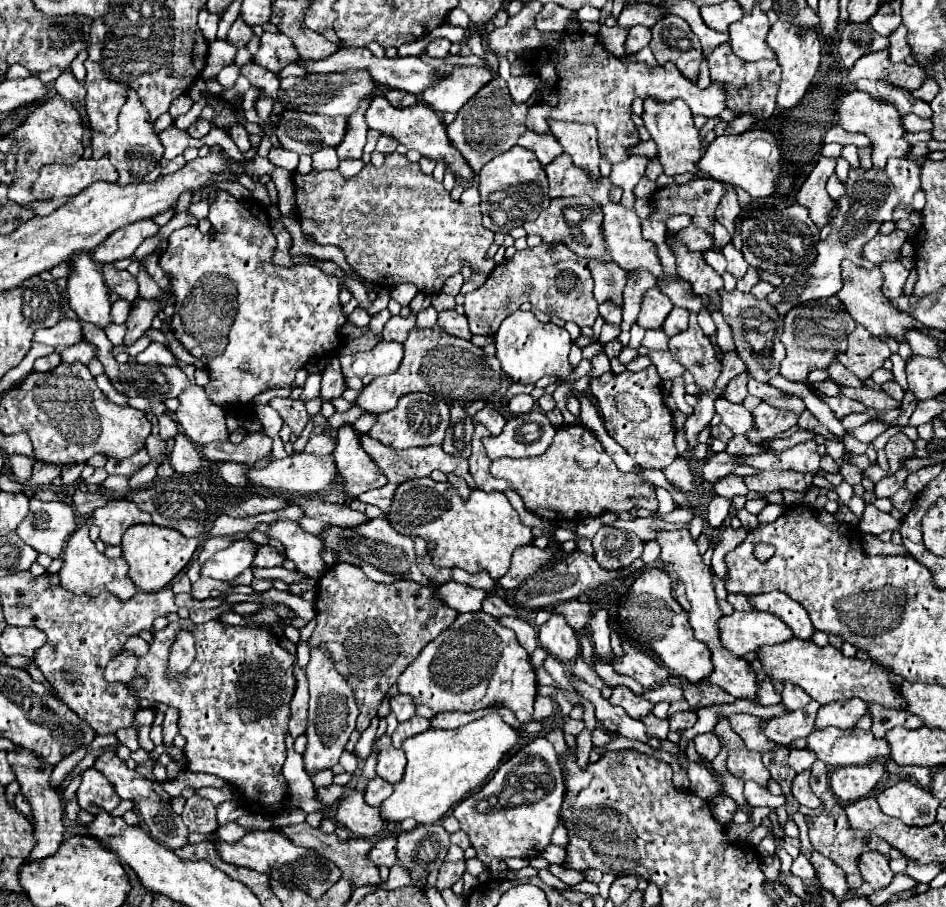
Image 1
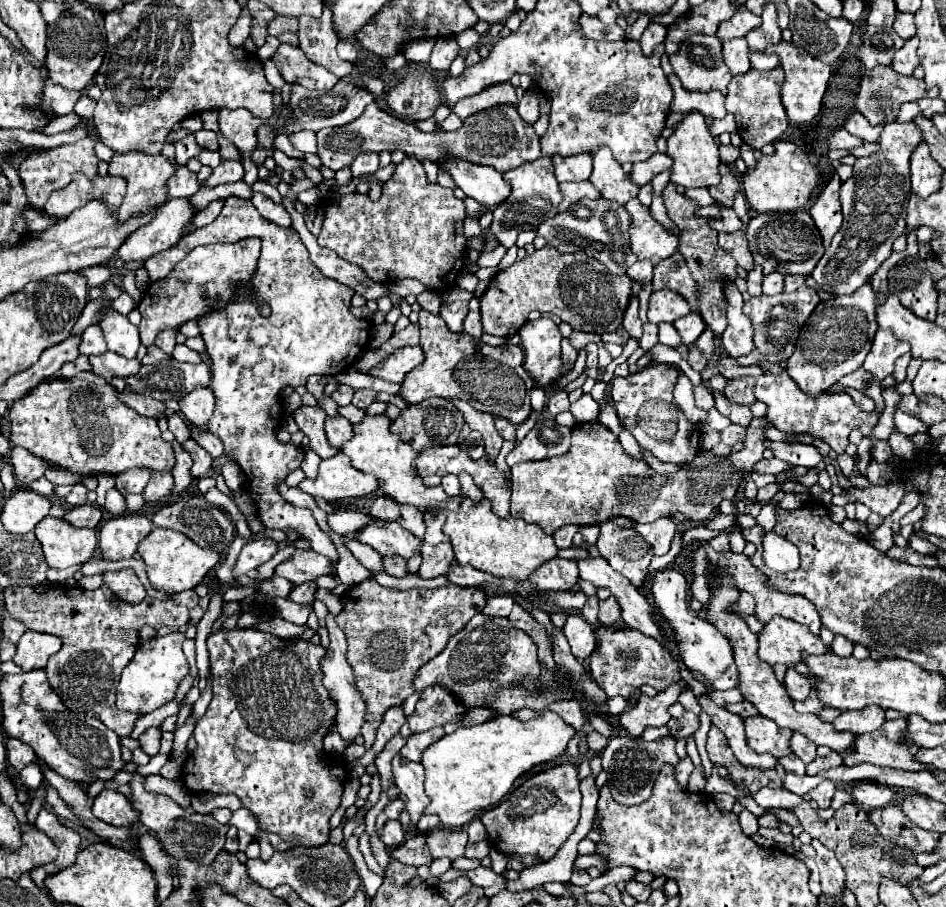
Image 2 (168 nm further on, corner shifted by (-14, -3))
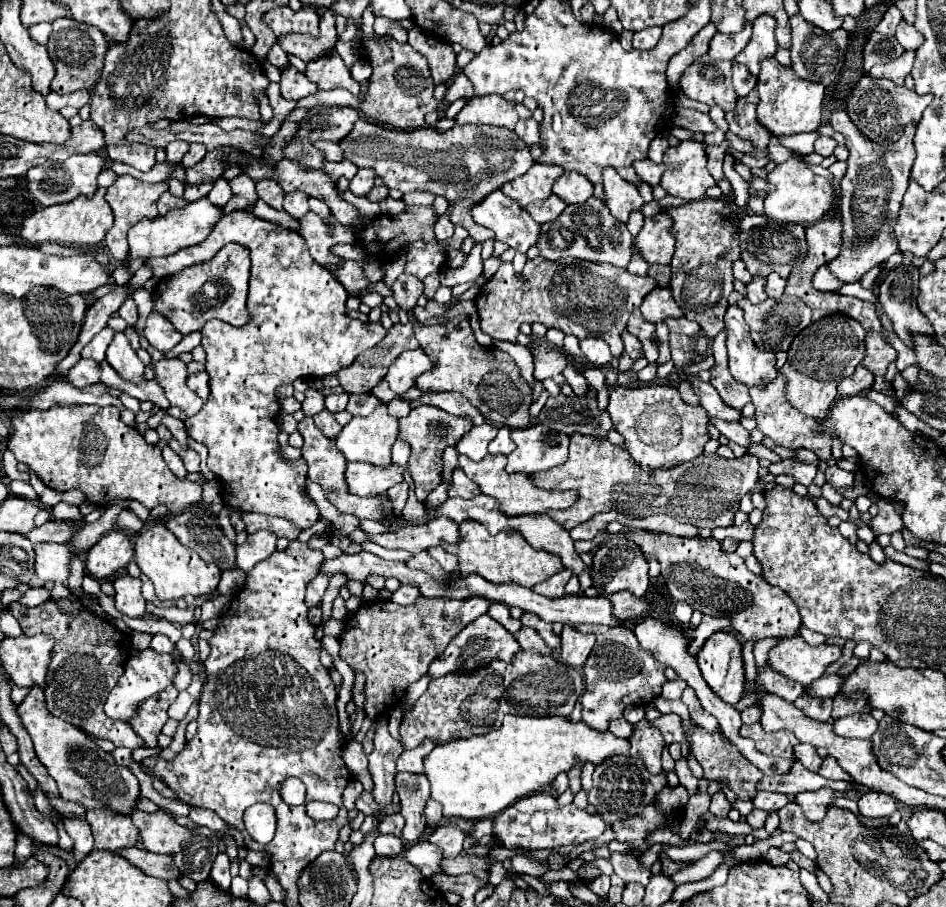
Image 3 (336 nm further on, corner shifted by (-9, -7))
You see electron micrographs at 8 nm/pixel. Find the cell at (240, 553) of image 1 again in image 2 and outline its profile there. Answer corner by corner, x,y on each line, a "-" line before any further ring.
261,538
261,540
253,540
247,542
235,562
233,574
235,576
243,576
253,568
259,568
261,564
265,564
267,560
271,560
277,552
277,542
269,540
269,538

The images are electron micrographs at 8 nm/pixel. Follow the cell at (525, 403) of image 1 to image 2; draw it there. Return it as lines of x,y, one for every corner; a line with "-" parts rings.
535,388
535,390
531,392
531,408
533,408
535,412
543,412
543,410
545,410
545,406
547,406
547,396
545,396
545,390

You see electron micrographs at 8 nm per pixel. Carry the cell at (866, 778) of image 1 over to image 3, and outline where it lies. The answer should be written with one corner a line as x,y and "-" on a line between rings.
866,792
858,800
858,810
864,818
888,818
896,812
896,800
884,792

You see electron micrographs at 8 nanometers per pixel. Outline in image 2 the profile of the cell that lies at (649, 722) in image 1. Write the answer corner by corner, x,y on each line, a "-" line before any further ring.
671,734
653,742
643,742
641,738
633,738
633,736
615,736
601,752
601,758
603,758
603,768
609,772
613,798
625,806
635,806
645,802
651,796
653,782
661,770
659,766
663,764
677,766
679,762
679,756
675,752
675,738

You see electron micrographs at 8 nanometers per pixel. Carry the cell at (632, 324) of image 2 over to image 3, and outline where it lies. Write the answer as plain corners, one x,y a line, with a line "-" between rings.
624,332
624,334
622,334
622,340
624,340
624,346
626,346
626,354
628,354
632,360
644,356
644,352
642,352
642,342
640,342
636,336
632,336
630,332

